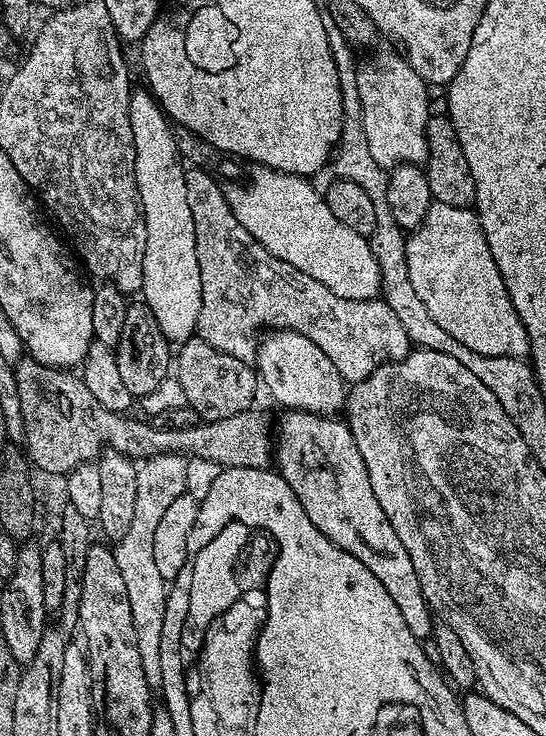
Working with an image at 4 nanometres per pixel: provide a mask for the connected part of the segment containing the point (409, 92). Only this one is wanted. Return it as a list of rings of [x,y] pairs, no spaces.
[[[388,48],[381,52],[373,51],[373,56],[356,69],[358,98],[362,98],[361,126],[366,130],[370,154],[381,170],[391,170],[400,164],[423,165],[428,159],[426,122],[430,115],[429,85],[424,83],[418,70],[410,66],[404,55]]]

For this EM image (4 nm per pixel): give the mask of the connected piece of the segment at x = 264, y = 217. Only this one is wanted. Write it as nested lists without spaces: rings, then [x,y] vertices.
[[[263,166],[249,167],[248,181],[245,184],[227,185],[226,195],[230,210],[234,210],[234,218],[246,226],[246,230],[274,258],[302,270],[302,274],[310,274],[314,282],[322,282],[338,298],[347,300],[375,300],[381,295],[380,270],[378,258],[374,258],[369,237],[358,234],[349,226],[334,218],[325,197],[314,190],[311,179],[275,172],[272,168]]]

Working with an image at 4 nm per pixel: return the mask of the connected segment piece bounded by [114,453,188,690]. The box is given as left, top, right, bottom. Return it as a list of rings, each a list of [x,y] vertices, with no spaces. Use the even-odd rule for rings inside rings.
[[[178,453],[158,454],[136,464],[138,487],[134,518],[130,521],[130,530],[126,530],[114,544],[118,571],[126,585],[126,598],[130,598],[130,615],[134,617],[134,635],[138,637],[138,654],[142,654],[142,670],[146,670],[146,682],[153,690],[159,689],[162,682],[162,622],[166,618],[168,601],[166,582],[162,574],[158,574],[158,566],[154,566],[154,534],[166,510],[186,493],[187,464],[188,460]]]

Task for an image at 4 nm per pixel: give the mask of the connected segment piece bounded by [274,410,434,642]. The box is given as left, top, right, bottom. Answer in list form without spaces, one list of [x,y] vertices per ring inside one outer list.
[[[291,410],[283,413],[280,424],[278,420],[278,439],[274,444],[274,464],[290,490],[302,502],[302,510],[306,510],[306,518],[330,538],[346,554],[354,554],[382,586],[386,586],[386,591],[390,593],[390,598],[394,598],[394,603],[398,610],[402,610],[402,619],[406,621],[406,627],[410,629],[410,634],[418,638],[421,642],[427,641],[431,637],[434,627],[434,613],[428,607],[426,598],[422,594],[422,586],[418,582],[418,573],[414,571],[414,562],[410,562],[410,554],[406,554],[406,546],[398,538],[398,533],[394,531],[394,526],[390,526],[390,518],[386,518],[386,513],[382,511],[382,506],[378,506],[378,498],[374,498],[374,489],[370,486],[370,474],[366,474],[366,462],[362,462],[362,453],[358,451],[358,442],[354,442],[354,434],[348,429],[347,423],[343,419],[330,416],[319,416],[309,412],[294,412]]]

